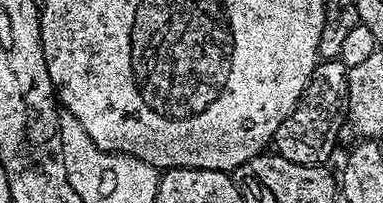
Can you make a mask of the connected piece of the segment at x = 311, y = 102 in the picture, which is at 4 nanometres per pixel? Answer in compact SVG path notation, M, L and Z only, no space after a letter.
M323 59L314 66L312 77L292 113L276 129L273 150L280 157L288 161L296 161L296 165L305 167L321 167L329 164L330 154L334 151L334 146L338 143L338 123L340 127L340 116L343 114L346 106L346 90L348 89L348 77L346 76L348 68L342 63L341 59Z

